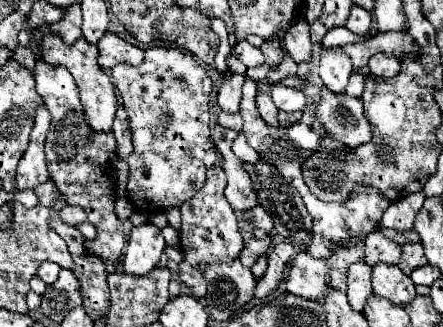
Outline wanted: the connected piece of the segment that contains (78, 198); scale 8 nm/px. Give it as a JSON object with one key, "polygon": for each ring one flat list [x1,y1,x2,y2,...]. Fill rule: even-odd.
{"polygon":[[38,61,34,77,36,77,36,89,44,99,44,105,52,113,52,127,46,139,46,161,48,161,50,179,56,183,56,187,60,189,68,205,78,205,86,211,88,221,96,227,96,239,94,241,86,239,84,247,90,255,104,261,106,273,114,273,116,263,126,245,124,225,114,213,114,201,116,201,114,185,112,185,112,179,104,177,104,171,108,169,108,153,116,149,114,135,94,133,86,125,86,119,80,107,72,99,72,97,78,97,78,89,74,85,72,75,66,69,52,67,44,61],[88,135,90,135,90,143,86,141]]}

